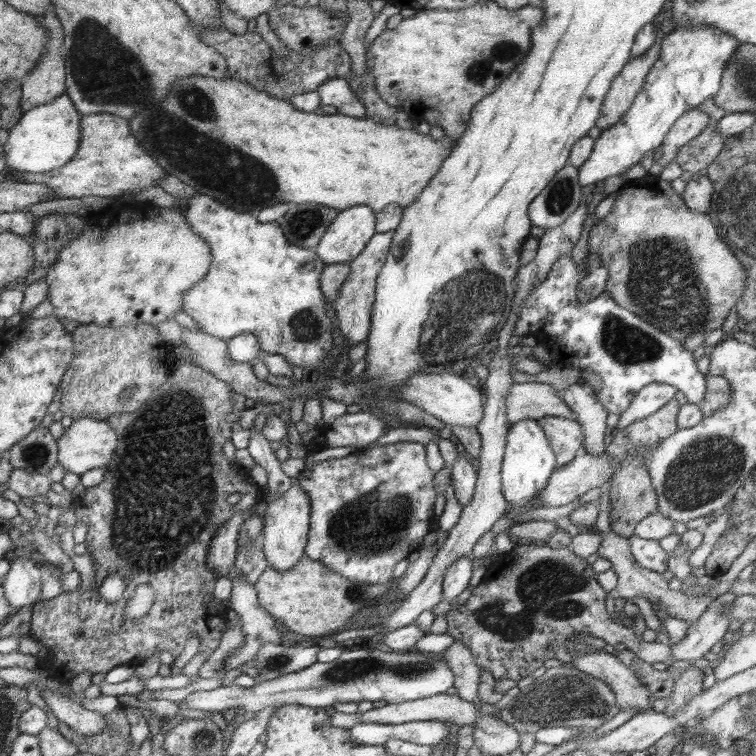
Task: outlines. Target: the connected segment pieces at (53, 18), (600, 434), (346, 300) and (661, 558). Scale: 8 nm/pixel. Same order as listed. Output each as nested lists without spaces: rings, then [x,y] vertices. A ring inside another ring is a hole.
[[[52,9],[37,18],[51,32],[51,44],[48,44],[47,54],[40,64],[21,81],[22,112],[46,104],[65,93],[66,66],[62,53],[64,27]]]
[[[578,380],[560,394],[564,402],[575,412],[575,421],[587,432],[587,439],[584,442],[585,452],[590,455],[605,454],[606,407],[596,395],[594,388],[589,383]]]
[[[393,232],[376,234],[371,239],[367,248],[359,254],[355,260],[348,262],[351,267],[351,274],[348,276],[345,284],[340,291],[339,297],[333,301],[333,310],[337,312],[337,330],[342,332],[342,336],[348,340],[348,349],[344,352],[343,357],[347,356],[347,352],[352,346],[356,346],[359,342],[364,342],[371,332],[371,311],[375,305],[375,291],[378,289],[379,273],[382,272],[383,265],[386,264],[388,253],[391,252],[391,244],[394,241]]]
[[[640,536],[628,537],[631,544],[631,553],[634,560],[642,568],[663,574],[668,570],[667,560],[669,554],[660,546],[659,541],[646,540]]]

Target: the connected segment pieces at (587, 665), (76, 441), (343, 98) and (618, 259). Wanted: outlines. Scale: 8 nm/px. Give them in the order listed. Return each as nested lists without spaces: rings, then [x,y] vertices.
[[[610,648],[586,655],[576,654],[570,665],[606,683],[615,694],[620,712],[637,709],[638,713],[644,713],[647,710],[651,702],[649,689],[641,684],[637,674],[610,653]]]
[[[80,418],[74,421],[66,432],[60,436],[60,464],[67,472],[82,475],[92,468],[108,468],[112,460],[115,460],[119,445],[118,435],[111,423],[93,418]]]
[[[345,77],[331,78],[317,89],[321,105],[336,107],[340,114],[367,118],[367,109],[360,100],[359,95],[352,90],[351,83]]]
[[[648,173],[642,179],[627,181],[617,193],[610,213],[595,222],[588,234],[588,252],[604,258],[608,270],[612,270],[607,294],[619,306],[634,311],[677,339],[686,340],[694,333],[712,332],[716,328],[729,329],[738,302],[747,289],[748,271],[742,260],[723,242],[711,216],[688,208],[671,182],[659,178],[658,174]]]

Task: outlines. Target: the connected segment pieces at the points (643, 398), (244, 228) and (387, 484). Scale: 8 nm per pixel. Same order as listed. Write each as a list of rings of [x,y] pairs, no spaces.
[[[652,383],[636,394],[628,410],[624,410],[619,416],[618,428],[623,429],[633,422],[652,416],[666,402],[675,398],[679,390],[666,383]]]
[[[194,194],[178,200],[173,207],[211,246],[213,264],[204,280],[183,294],[186,314],[192,316],[200,330],[222,340],[252,333],[258,337],[265,354],[282,354],[288,363],[302,367],[316,366],[332,352],[334,338],[330,334],[330,320],[326,316],[324,298],[318,276],[323,276],[327,264],[316,250],[296,246],[282,234],[283,228],[274,222],[263,224],[252,213],[237,211],[204,194]]]
[[[402,442],[358,448],[342,458],[305,464],[296,477],[311,498],[311,528],[306,556],[357,582],[386,584],[394,578],[396,565],[422,548],[422,538],[434,522],[434,472],[426,464],[424,444]]]

